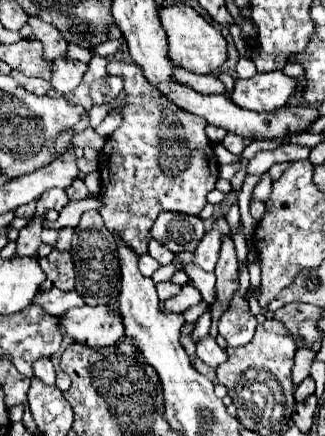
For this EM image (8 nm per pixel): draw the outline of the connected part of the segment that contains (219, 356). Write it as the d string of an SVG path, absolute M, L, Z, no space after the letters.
M206 336L204 340L198 342L196 354L198 354L198 358L200 358L204 364L208 364L212 370L216 370L216 368L218 368L220 364L224 364L226 358L228 358L228 356L226 356L226 350L222 350L212 336Z

